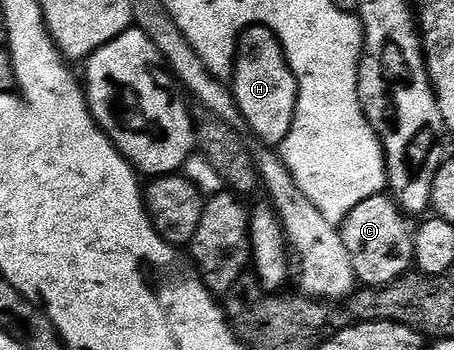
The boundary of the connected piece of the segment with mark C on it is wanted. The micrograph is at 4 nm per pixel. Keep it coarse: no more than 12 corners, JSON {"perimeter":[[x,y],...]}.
{"perimeter":[[390,195],[365,198],[341,231],[356,281],[412,271],[408,217]]}

